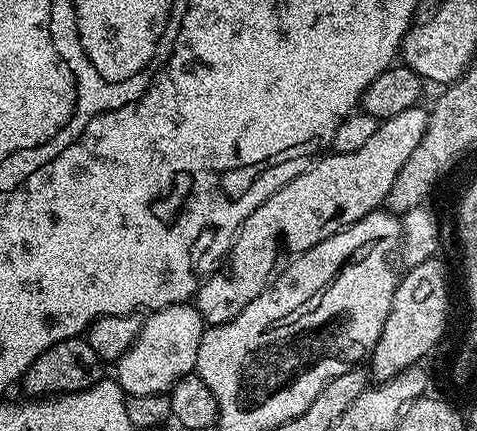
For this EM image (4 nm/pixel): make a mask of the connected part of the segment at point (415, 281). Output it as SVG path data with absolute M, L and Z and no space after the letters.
M434 256L423 264L408 267L400 275L397 291L391 300L391 312L387 312L387 324L379 332L379 340L373 345L373 353L367 359L367 370L377 382L391 380L409 366L418 365L437 345L445 334L445 325L449 322L449 278L445 275L445 266L440 257Z

